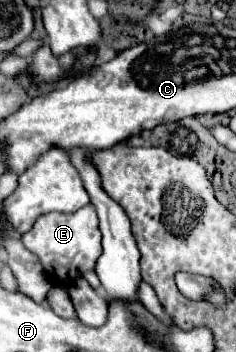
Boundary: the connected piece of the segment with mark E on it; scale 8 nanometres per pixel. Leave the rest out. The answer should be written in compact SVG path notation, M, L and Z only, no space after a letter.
M92 204L80 208L72 214L50 212L50 214L40 216L36 220L36 224L32 226L32 230L28 230L22 236L22 242L32 254L38 256L48 278L60 280L60 282L52 282L54 286L70 286L74 280L84 276L86 270L94 270L98 254L102 252L98 216L96 216L96 210Z

